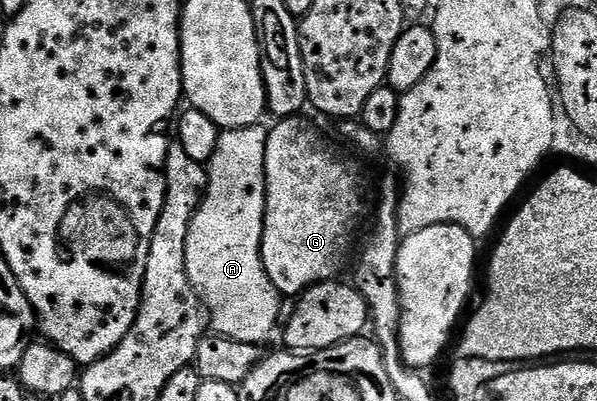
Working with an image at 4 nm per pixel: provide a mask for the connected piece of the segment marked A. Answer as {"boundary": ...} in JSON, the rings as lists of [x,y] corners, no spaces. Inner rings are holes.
{"boundary":[[[258,124],[224,131],[207,163],[205,197],[189,225],[187,232],[187,254],[185,267],[193,291],[201,299],[208,321],[222,338],[240,342],[264,343],[264,338],[277,326],[281,314],[283,295],[271,284],[261,259],[261,241],[265,223],[265,157],[267,156],[267,136],[269,130]]]}

